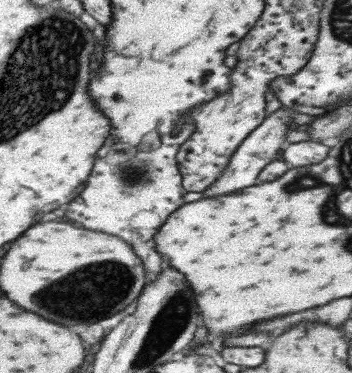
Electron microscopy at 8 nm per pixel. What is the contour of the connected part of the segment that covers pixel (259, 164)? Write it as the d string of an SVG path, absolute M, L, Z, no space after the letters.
M279 108L275 114L267 116L257 128L255 132L251 132L251 136L247 136L247 140L243 140L243 144L239 144L239 148L231 154L231 160L227 164L227 168L223 170L223 174L207 188L203 190L203 198L213 198L213 196L225 196L225 194L233 194L241 188L247 188L253 184L253 180L257 178L257 174L261 172L261 168L269 162L275 162L279 150L283 150L285 146L285 134L287 134L287 124L289 124L289 114L287 108Z

